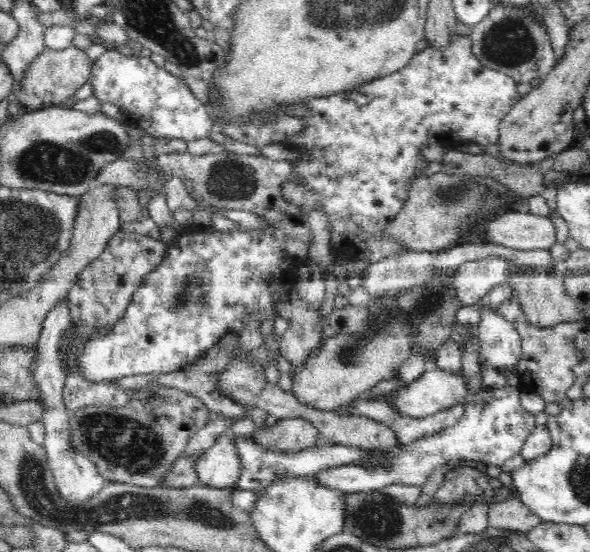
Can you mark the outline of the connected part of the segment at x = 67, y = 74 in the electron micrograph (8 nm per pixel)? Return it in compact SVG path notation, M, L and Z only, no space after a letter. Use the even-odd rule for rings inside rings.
M74 45L61 50L44 48L24 72L18 93L20 105L29 111L64 106L65 101L88 81L92 66L93 61L86 52Z

